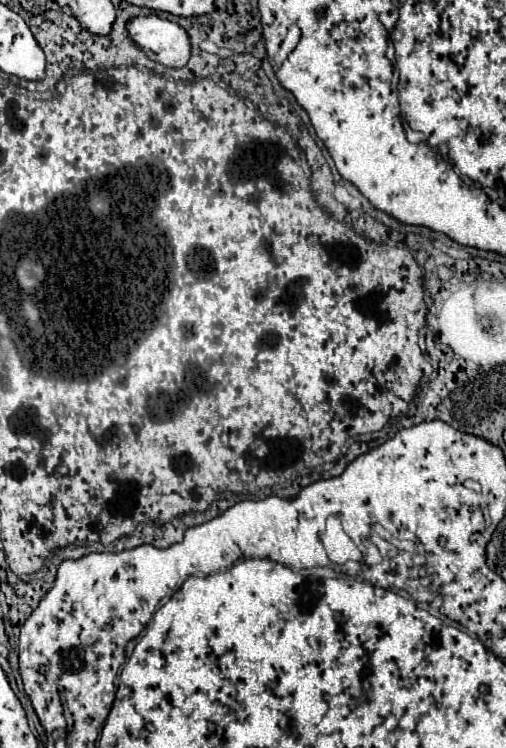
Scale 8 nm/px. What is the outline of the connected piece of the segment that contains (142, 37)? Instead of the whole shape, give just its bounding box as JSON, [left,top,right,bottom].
[127,17,191,67]

